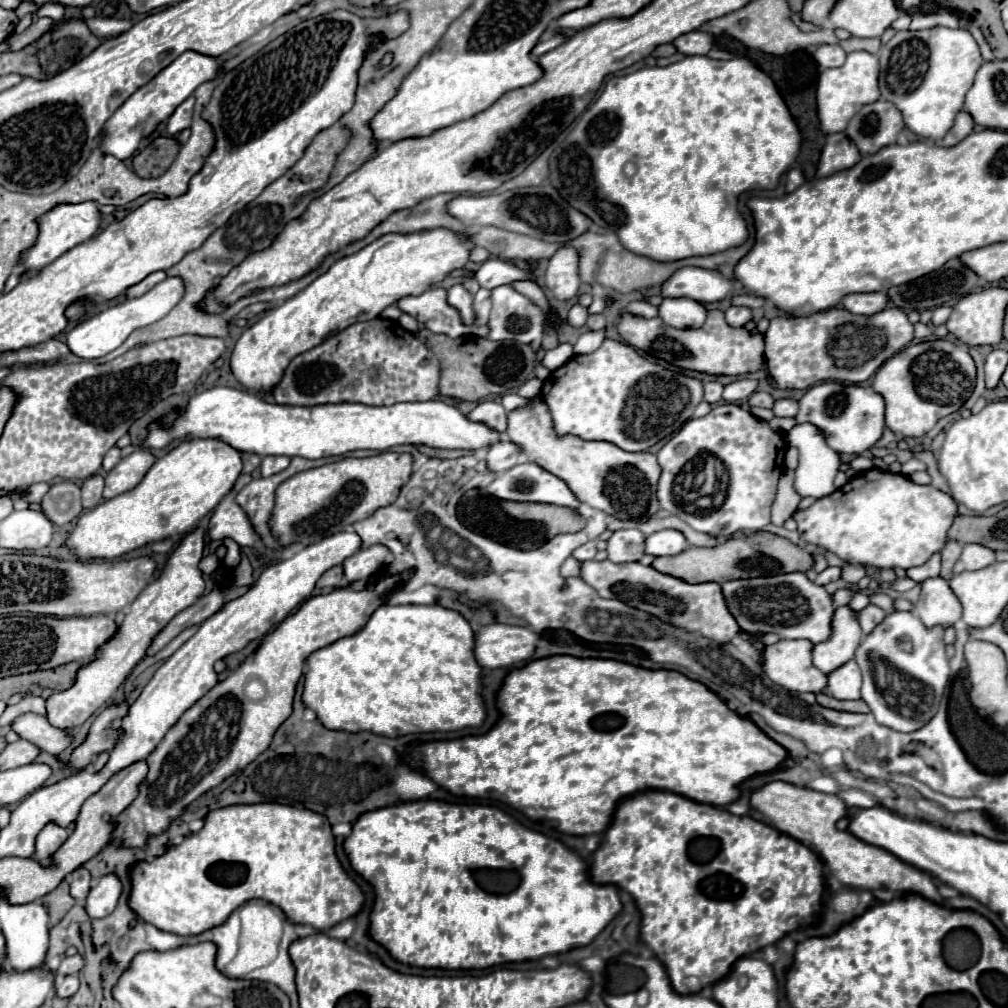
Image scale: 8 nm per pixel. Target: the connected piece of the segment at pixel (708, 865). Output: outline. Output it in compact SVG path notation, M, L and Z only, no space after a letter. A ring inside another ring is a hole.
M643 791L643 793L637 793L633 797L623 799L619 803L619 807L617 807L617 811L613 815L611 827L605 831L605 839L599 845L599 849L595 851L591 877L597 883L613 883L617 887L621 887L621 881L627 881L623 885L623 889L633 895L633 899L637 901L637 905L639 905L639 909L643 913L641 937L651 947L651 951L657 955L657 959L661 959L661 963L665 965L667 975L669 975L669 979L673 983L673 989L677 993L681 993L681 995L699 993L703 987L719 983L721 979L725 979L731 973L737 959L741 959L745 955L753 955L753 953L761 951L767 945L779 943L787 933L797 931L803 925L817 923L819 913L821 913L821 905L823 905L823 893L825 893L823 863L803 843L797 843L793 837L777 831L775 827L763 825L761 821L755 821L753 817L737 817L737 815L733 815L729 811L715 809L713 805L697 803L697 801L691 801L691 799L683 797L683 795L669 793L669 791ZM609 865L621 865L615 871L611 871L613 873L611 881L609 881Z

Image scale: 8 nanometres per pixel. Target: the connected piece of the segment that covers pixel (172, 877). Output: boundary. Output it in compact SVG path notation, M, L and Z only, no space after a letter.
M279 803L229 805L209 811L205 827L199 833L187 835L181 845L169 847L165 855L153 859L151 863L137 863L133 867L131 881L131 909L157 929L185 937L219 927L237 907L255 897L277 905L293 923L311 925L323 933L357 915L365 905L363 891L343 871L335 855L335 837L327 817L309 809Z

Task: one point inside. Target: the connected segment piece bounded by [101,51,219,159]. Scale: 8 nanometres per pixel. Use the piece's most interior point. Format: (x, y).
(137, 117)

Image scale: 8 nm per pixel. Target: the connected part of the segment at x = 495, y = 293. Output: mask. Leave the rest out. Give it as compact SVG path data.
M503 285L491 291L491 317L489 339L493 341L519 341L533 351L541 347L543 339L543 311L529 297L515 291L511 285Z

